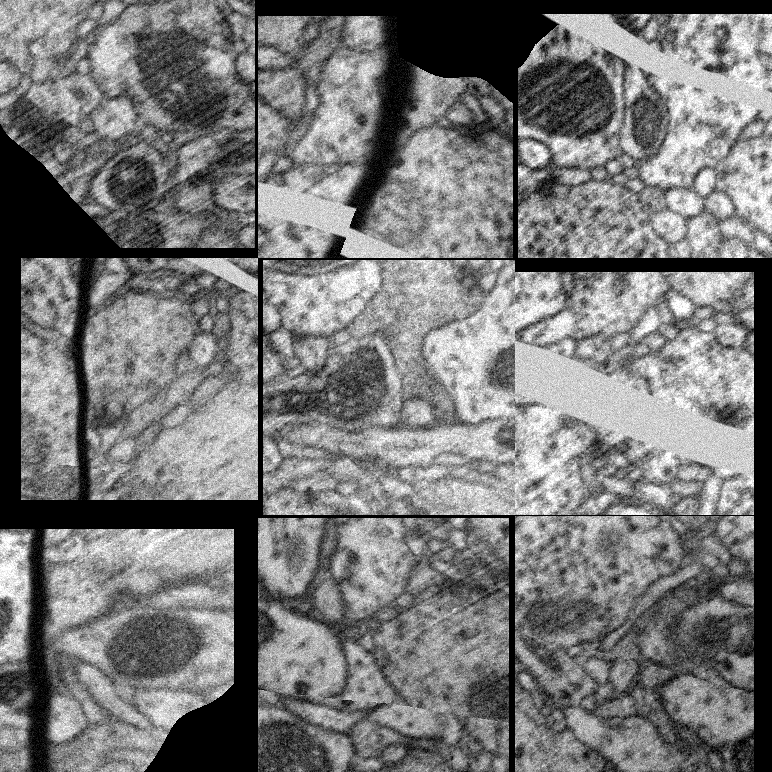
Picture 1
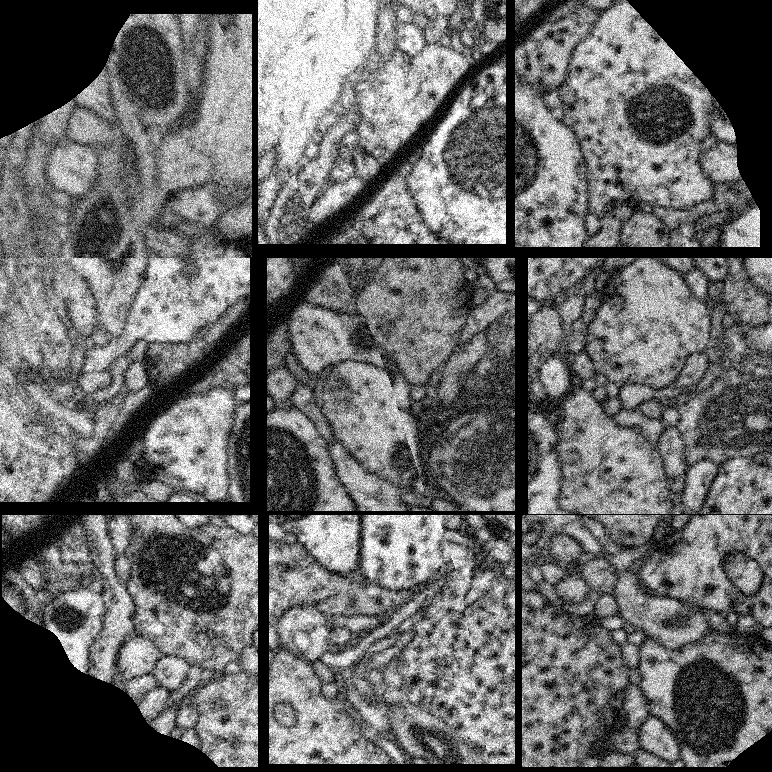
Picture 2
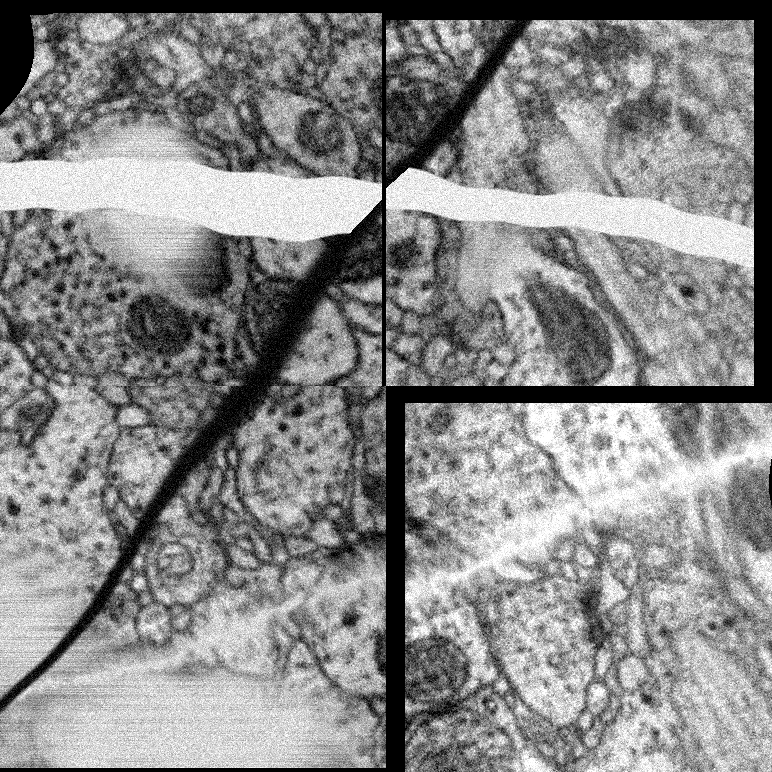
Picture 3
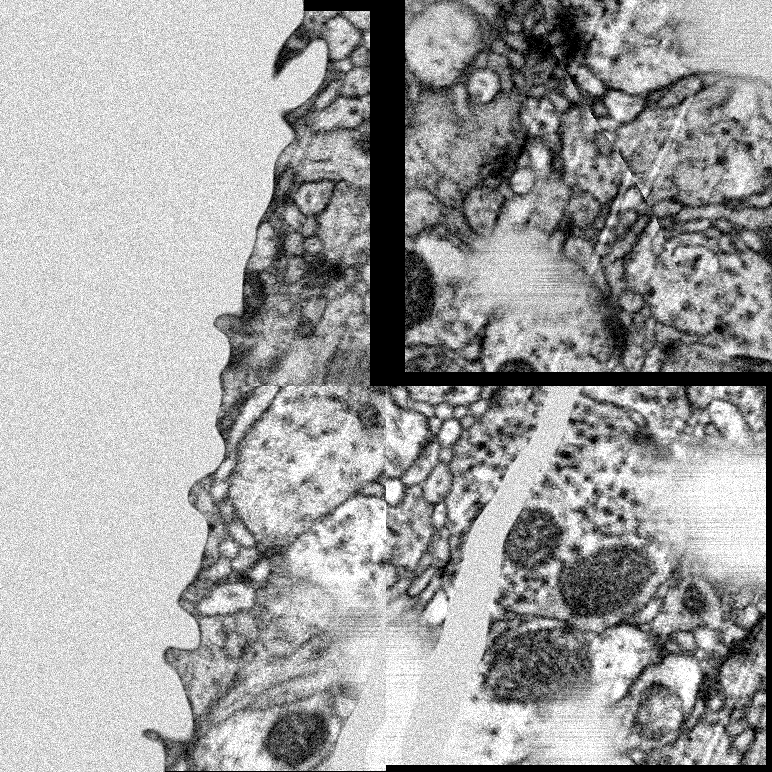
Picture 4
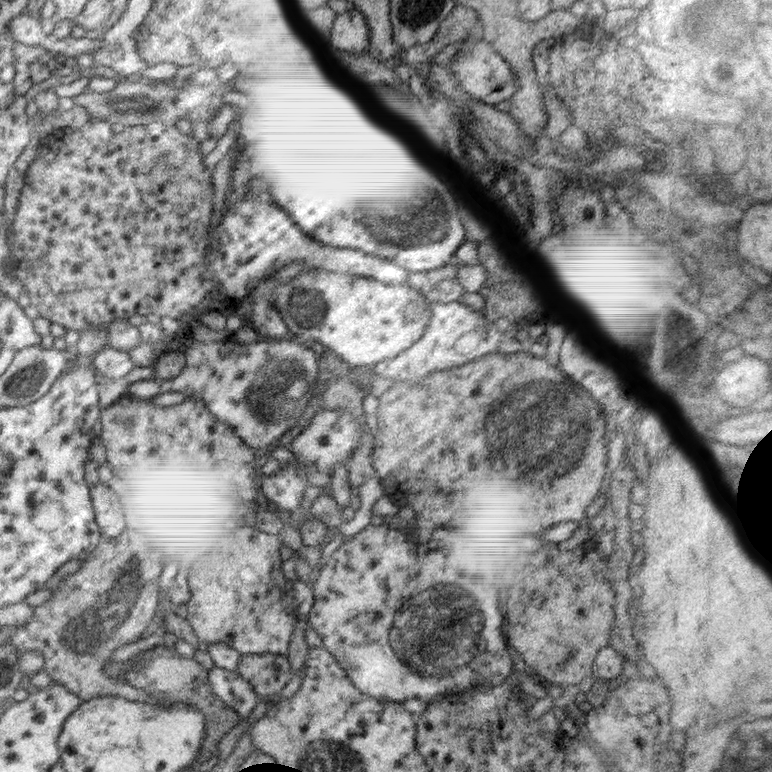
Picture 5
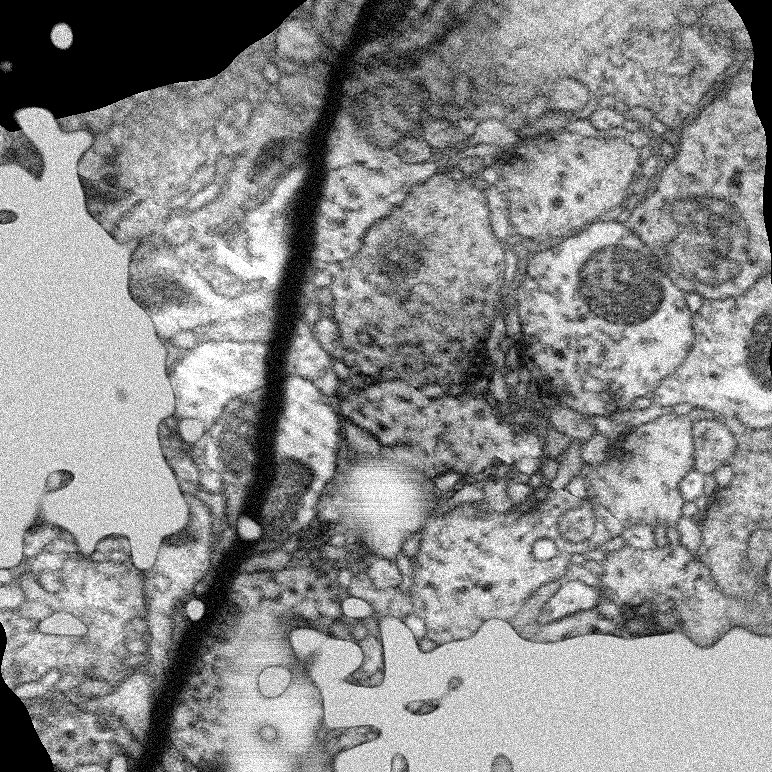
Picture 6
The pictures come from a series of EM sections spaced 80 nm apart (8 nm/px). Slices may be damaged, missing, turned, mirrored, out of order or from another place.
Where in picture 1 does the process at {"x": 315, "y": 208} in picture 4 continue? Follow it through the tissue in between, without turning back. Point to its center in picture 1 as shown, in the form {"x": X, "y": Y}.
{"x": 239, "y": 191}

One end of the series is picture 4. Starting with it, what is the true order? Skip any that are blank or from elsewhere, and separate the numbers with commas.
4, 3, 6, 1, 5, 2

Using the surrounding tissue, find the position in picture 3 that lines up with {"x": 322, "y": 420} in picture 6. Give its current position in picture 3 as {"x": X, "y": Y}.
{"x": 314, "y": 378}

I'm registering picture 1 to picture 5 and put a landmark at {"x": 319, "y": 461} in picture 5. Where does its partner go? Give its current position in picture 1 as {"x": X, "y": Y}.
{"x": 382, "y": 544}

